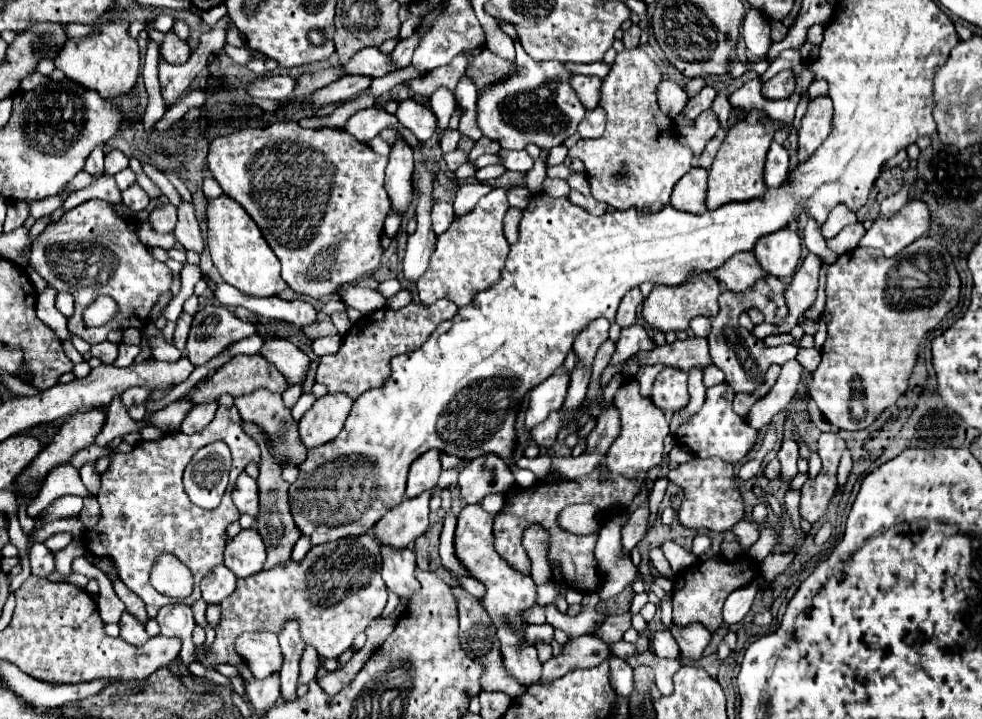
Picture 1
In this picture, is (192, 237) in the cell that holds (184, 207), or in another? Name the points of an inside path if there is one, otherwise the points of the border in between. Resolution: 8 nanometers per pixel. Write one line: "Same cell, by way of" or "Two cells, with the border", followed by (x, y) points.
Same cell, by way of (186, 235)

